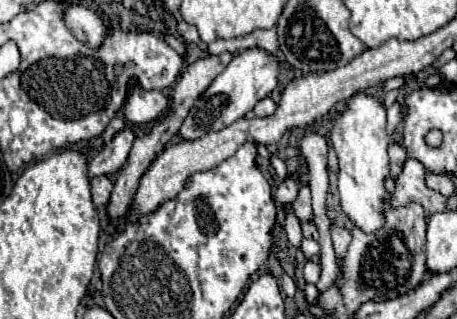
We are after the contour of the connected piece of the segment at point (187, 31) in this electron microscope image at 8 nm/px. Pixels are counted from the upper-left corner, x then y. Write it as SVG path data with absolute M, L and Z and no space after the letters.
M181 21L177 24L177 31L187 43L195 43L195 45L197 45L199 49L203 49L203 51L207 49L207 45L199 39L197 29L195 29L193 25L189 25L189 23Z

